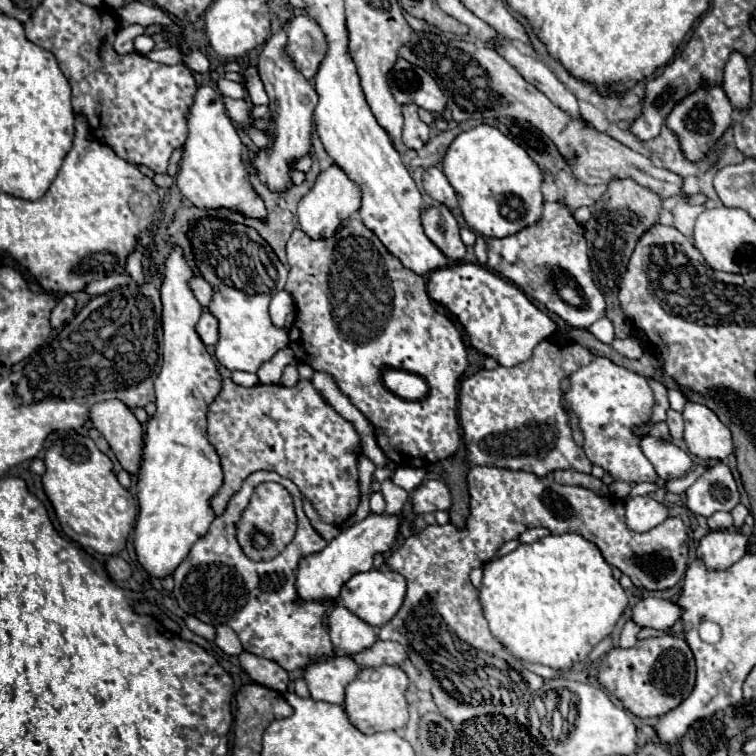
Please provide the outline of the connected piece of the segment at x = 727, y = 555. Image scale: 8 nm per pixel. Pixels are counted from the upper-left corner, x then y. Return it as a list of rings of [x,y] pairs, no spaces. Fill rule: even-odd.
[[[711,531],[701,539],[697,547],[697,559],[703,561],[707,569],[721,571],[731,567],[745,555],[747,543],[749,537],[745,537],[741,531]]]

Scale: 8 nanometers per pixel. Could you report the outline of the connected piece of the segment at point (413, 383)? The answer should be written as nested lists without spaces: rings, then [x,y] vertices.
[[[385,368],[383,381],[387,383],[387,387],[395,395],[409,401],[423,399],[429,391],[428,385],[423,378],[402,369]]]

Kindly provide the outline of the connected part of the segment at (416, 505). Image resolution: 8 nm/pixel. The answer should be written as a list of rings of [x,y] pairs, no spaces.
[[[425,481],[413,491],[413,513],[449,511],[451,495],[443,481]]]

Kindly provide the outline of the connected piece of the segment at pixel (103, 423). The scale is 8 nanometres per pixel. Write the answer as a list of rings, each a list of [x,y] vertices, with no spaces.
[[[119,399],[95,403],[89,411],[95,429],[107,439],[119,463],[131,475],[137,473],[143,449],[143,427],[133,411]]]

